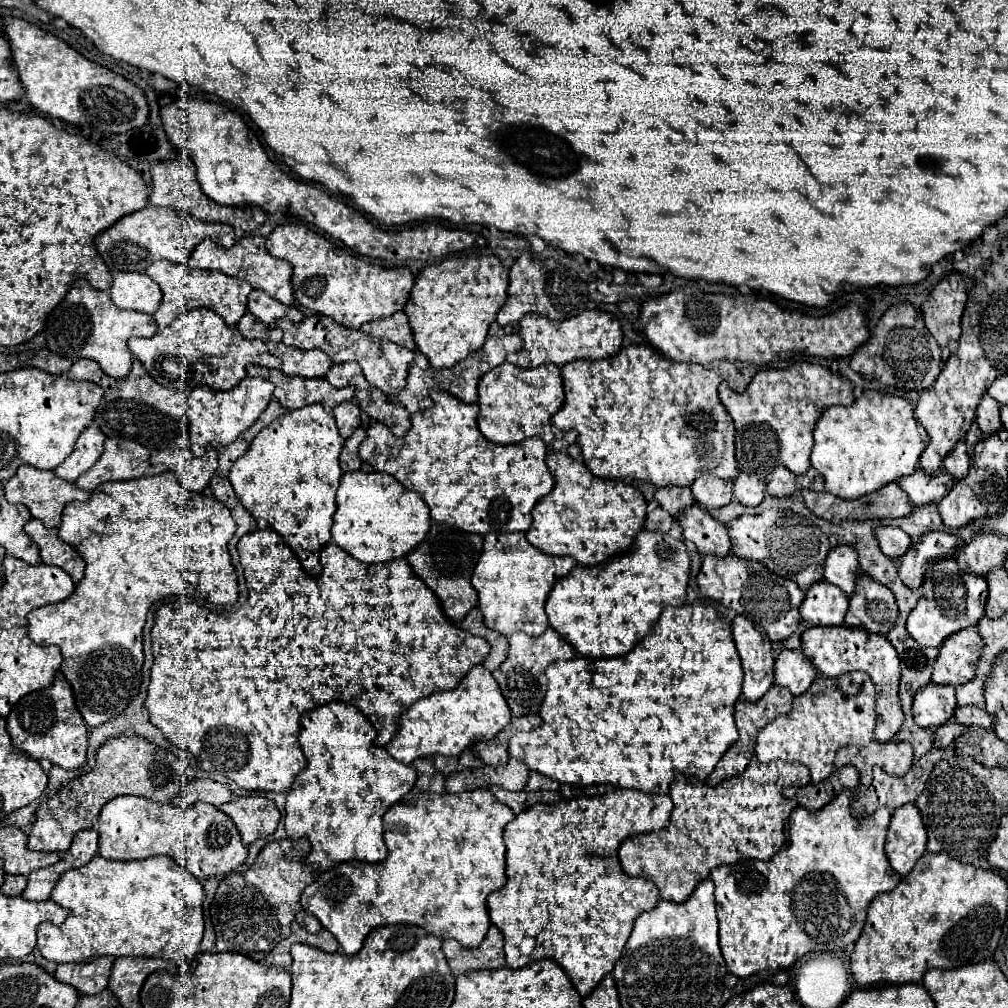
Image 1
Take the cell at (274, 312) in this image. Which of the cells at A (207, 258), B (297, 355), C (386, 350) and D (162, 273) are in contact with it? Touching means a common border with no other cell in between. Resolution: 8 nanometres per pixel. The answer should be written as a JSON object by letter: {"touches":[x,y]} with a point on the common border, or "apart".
{"A":{"touches":[273,298]},"B":"apart","C":{"touches":[290,319]},"D":{"touches":[247,299]}}

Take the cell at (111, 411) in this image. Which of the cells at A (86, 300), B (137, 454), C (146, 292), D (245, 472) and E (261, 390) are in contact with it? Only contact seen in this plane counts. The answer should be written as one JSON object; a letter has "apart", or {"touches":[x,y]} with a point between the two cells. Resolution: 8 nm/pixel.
{"A":{"touches":[103,370]},"B":{"touches":[132,440]},"C":"apart","D":"apart","E":{"touches":[185,409]}}

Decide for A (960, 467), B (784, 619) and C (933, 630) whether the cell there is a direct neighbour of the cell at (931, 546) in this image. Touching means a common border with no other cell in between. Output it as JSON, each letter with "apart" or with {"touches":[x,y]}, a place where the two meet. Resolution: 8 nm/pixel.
{"A":"apart","B":"apart","C":{"touches":[929,564]}}

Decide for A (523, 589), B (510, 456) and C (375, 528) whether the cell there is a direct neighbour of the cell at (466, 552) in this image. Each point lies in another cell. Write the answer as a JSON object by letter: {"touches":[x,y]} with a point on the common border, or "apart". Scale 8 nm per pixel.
{"A":{"touches":[472,571]},"B":{"touches":[458,527]},"C":{"touches":[422,540]}}

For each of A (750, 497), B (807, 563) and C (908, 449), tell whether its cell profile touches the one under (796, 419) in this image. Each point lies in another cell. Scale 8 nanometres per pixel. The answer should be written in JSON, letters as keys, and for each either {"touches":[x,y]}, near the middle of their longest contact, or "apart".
{"A":{"touches":[753,471]},"B":"apart","C":{"touches":[815,422]}}

